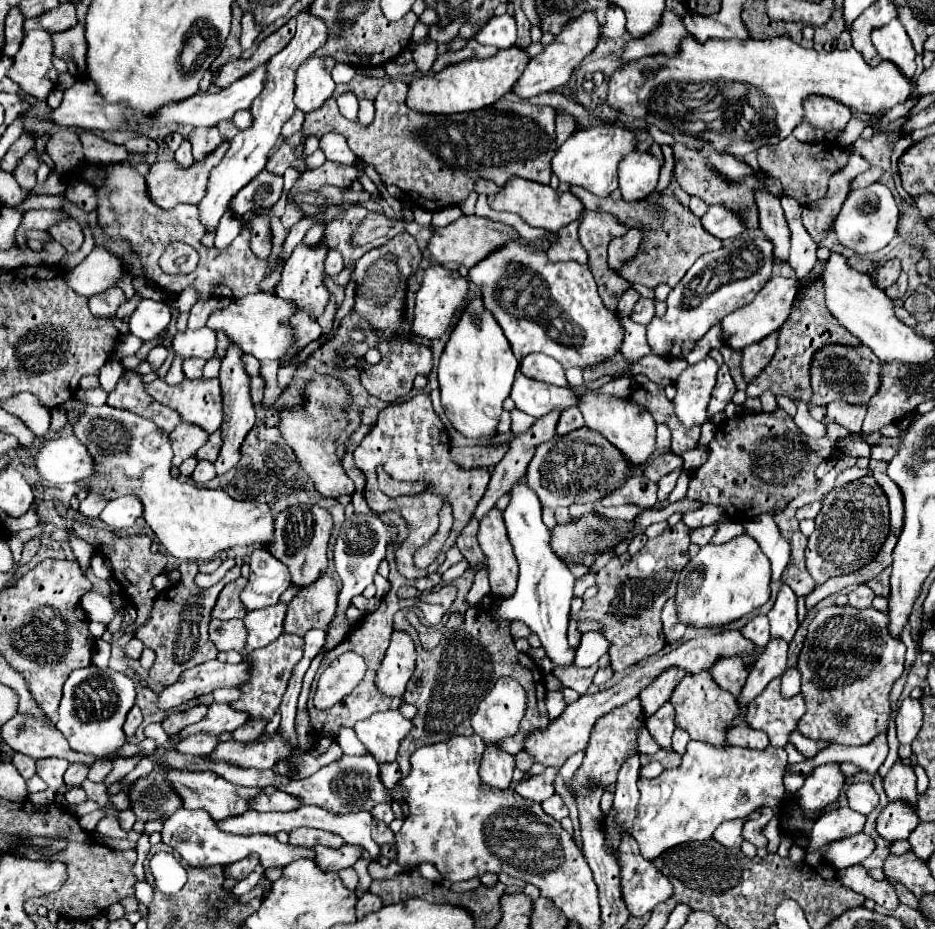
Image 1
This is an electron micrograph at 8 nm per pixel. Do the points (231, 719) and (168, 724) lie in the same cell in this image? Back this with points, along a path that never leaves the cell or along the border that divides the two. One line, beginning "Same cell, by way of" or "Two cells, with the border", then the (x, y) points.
Two cells, with the border (170, 736), (204, 719), (208, 713), (208, 707)

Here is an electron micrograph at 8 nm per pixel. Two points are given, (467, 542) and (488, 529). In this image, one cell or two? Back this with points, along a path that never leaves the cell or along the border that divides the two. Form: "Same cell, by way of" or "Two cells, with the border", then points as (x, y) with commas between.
Two cells, with the border (479, 522), (477, 539), (484, 553), (484, 560)

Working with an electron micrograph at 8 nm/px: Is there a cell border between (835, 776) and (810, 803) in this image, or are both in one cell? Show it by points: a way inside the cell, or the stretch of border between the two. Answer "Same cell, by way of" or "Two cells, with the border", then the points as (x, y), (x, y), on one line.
Same cell, by way of (823, 791)

